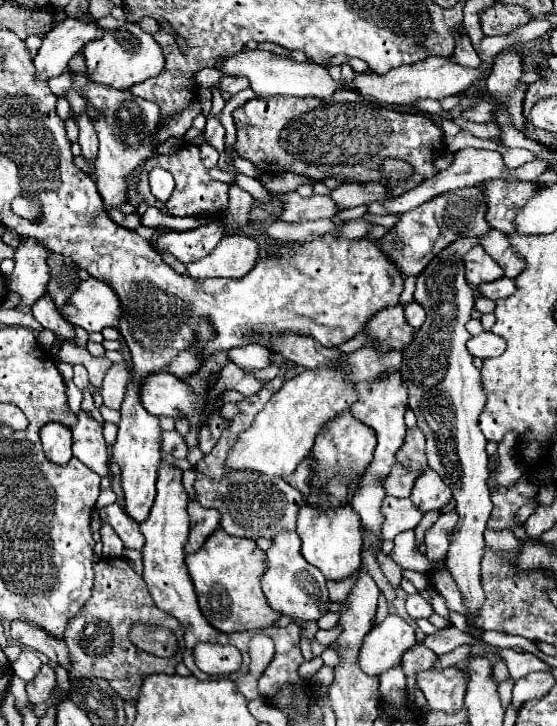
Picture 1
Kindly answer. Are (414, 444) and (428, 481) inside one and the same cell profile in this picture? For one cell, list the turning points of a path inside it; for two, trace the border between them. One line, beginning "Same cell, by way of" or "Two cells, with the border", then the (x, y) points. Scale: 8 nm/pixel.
Two cells, with the border (410, 497), (411, 490), (415, 485), (415, 480), (418, 480), (418, 477), (421, 475), (424, 465), (428, 465)

